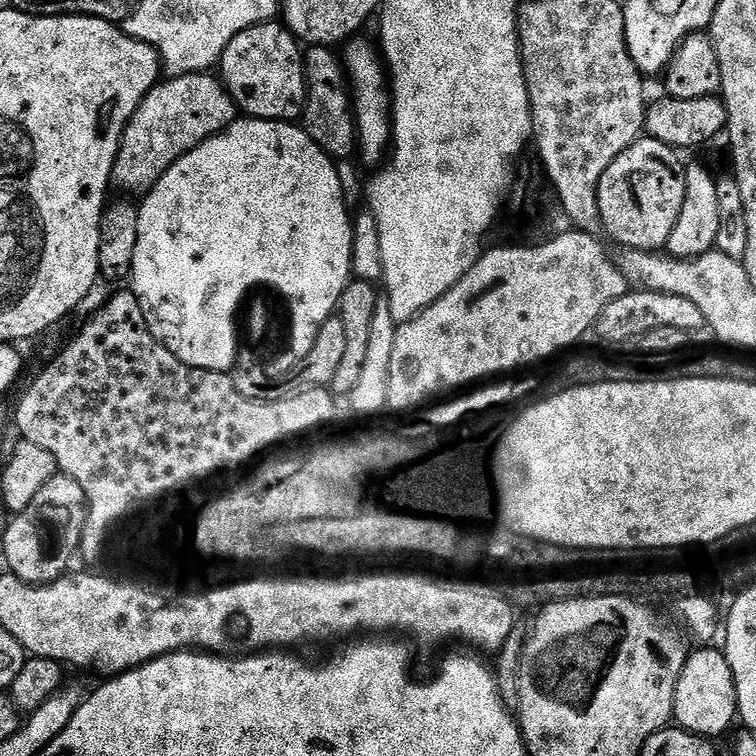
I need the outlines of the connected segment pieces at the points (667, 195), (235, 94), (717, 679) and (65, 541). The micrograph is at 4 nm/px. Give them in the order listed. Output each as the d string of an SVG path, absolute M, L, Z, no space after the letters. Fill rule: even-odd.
M641 138L622 150L602 174L596 209L600 211L603 231L608 231L609 238L617 240L624 250L659 253L667 249L670 234L674 234L674 222L678 222L678 214L682 214L682 202L686 202L686 164L676 156L679 156L677 149L651 138Z
M280 22L255 24L242 30L220 56L218 76L237 109L254 120L296 122L303 117L308 83L302 45Z
M700 646L689 655L686 666L678 678L678 686L674 690L672 715L675 723L684 731L705 738L720 736L732 723L737 723L734 674L730 674L730 662L726 662L719 647Z
M58 472L50 482L46 482L42 490L38 490L38 495L26 510L15 513L11 517L8 529L4 532L4 545L2 551L5 554L5 562L9 573L18 577L23 584L52 584L59 577L65 575L66 568L60 563L68 560L73 555L77 555L81 536L87 524L87 500L82 486L64 473Z

